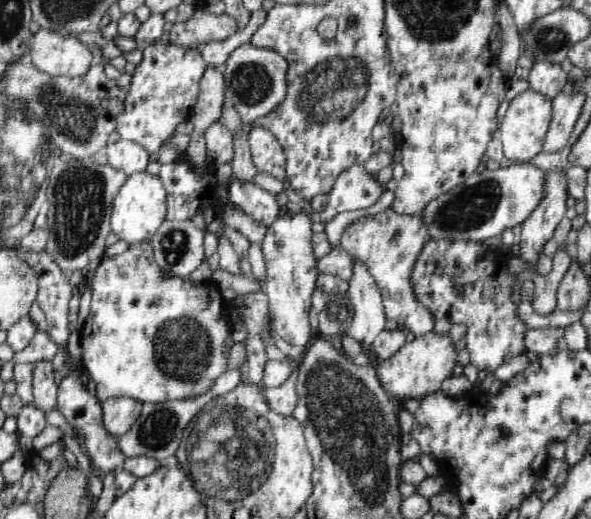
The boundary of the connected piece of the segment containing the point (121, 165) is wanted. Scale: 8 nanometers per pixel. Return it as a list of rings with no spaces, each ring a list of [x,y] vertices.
[[[119,139],[107,146],[108,165],[128,175],[144,172],[149,164],[150,153],[138,143]]]

